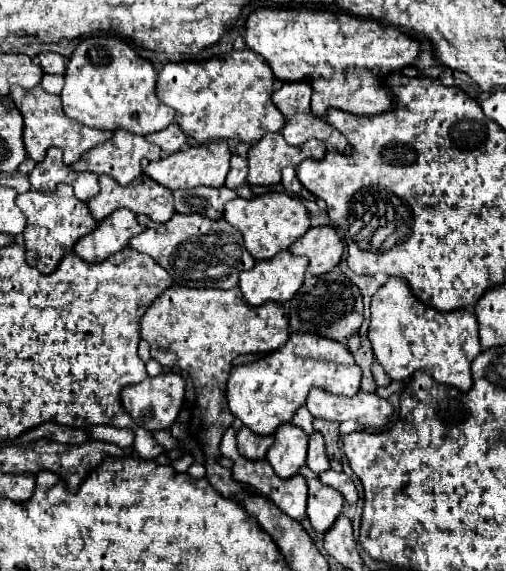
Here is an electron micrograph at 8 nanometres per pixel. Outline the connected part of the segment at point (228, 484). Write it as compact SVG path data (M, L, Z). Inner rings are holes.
M171 286L147 308L139 320L139 334L149 342L153 360L165 368L187 372L195 384L195 416L191 432L199 440L205 454L205 478L213 484L213 488L231 500L241 492L255 494L253 488L235 482L231 470L225 470L219 464L221 438L235 420L225 400L225 384L229 380L231 362L235 356L273 352L287 342L287 310L279 302L251 306L247 300L243 300L239 288L219 290Z

